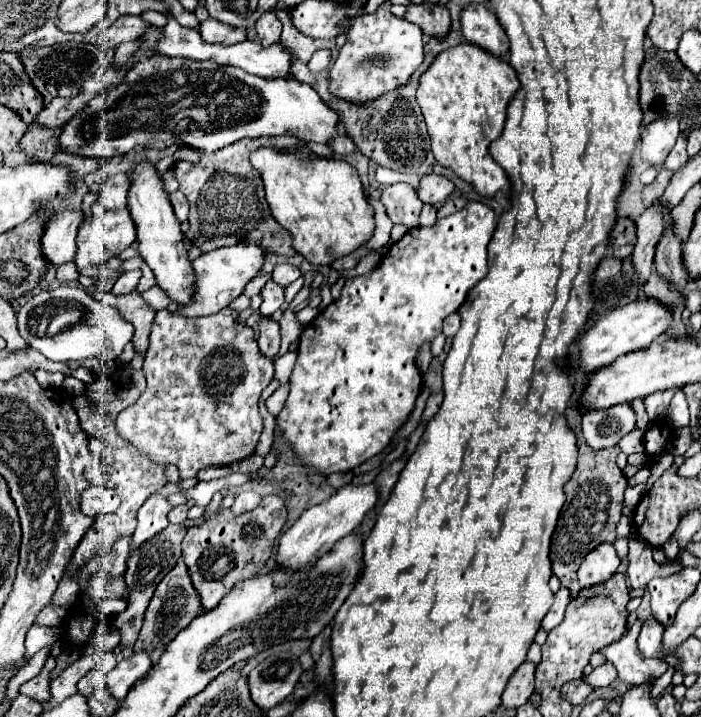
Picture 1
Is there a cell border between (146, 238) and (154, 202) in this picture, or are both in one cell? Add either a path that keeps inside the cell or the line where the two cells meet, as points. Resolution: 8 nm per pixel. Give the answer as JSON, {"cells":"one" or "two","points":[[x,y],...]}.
{"cells":"one","points":[[151,235]]}

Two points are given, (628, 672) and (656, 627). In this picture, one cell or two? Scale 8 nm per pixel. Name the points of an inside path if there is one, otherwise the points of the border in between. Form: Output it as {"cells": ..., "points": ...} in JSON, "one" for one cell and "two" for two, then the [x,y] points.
{"cells":"two","points":[[644,622],[641,633],[638,637],[638,647],[640,648],[641,654],[643,654],[643,656],[649,658],[659,658]]}

